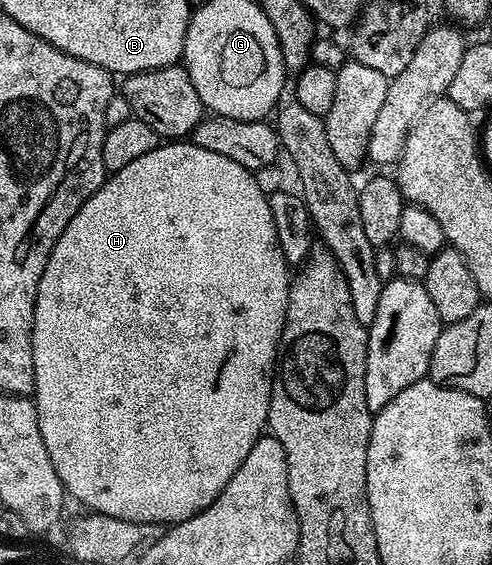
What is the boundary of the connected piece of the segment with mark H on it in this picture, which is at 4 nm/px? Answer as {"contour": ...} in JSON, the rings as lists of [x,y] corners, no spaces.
{"contour":[[[170,140],[152,152],[144,152],[144,156],[132,160],[132,164],[113,171],[107,177],[106,183],[99,188],[90,199],[72,216],[72,220],[64,228],[62,235],[56,240],[52,252],[48,256],[48,264],[44,264],[44,272],[40,276],[40,284],[36,292],[34,305],[34,323],[32,324],[32,364],[34,365],[34,407],[38,413],[40,436],[44,436],[44,448],[48,448],[48,456],[60,476],[62,485],[69,497],[86,505],[87,511],[104,516],[112,516],[116,520],[129,522],[156,522],[173,524],[183,522],[196,516],[204,508],[220,496],[222,489],[232,480],[232,472],[244,464],[244,456],[252,452],[252,444],[263,437],[267,429],[268,408],[270,407],[270,384],[276,369],[276,359],[280,349],[282,325],[286,323],[286,306],[290,303],[290,283],[292,281],[291,267],[286,265],[284,252],[280,248],[280,240],[276,240],[276,224],[272,220],[270,199],[260,188],[257,177],[251,171],[245,170],[236,160],[228,160],[228,156],[220,156],[220,152],[208,152],[208,148],[200,148],[193,140]]]}

